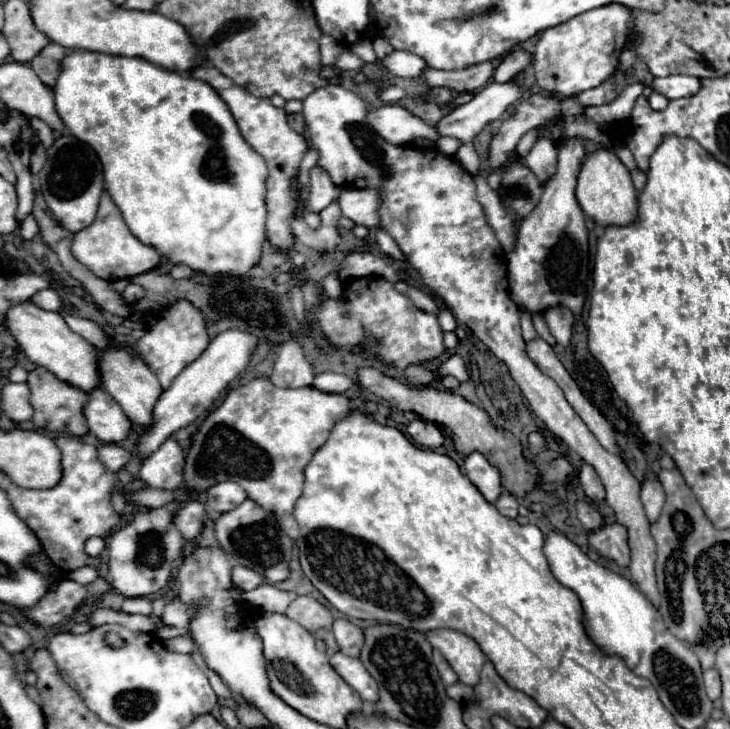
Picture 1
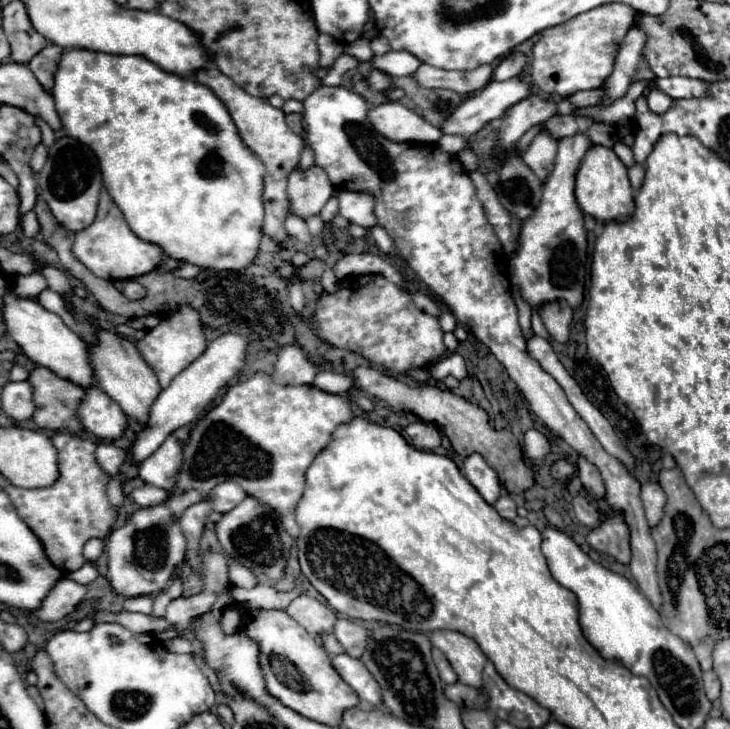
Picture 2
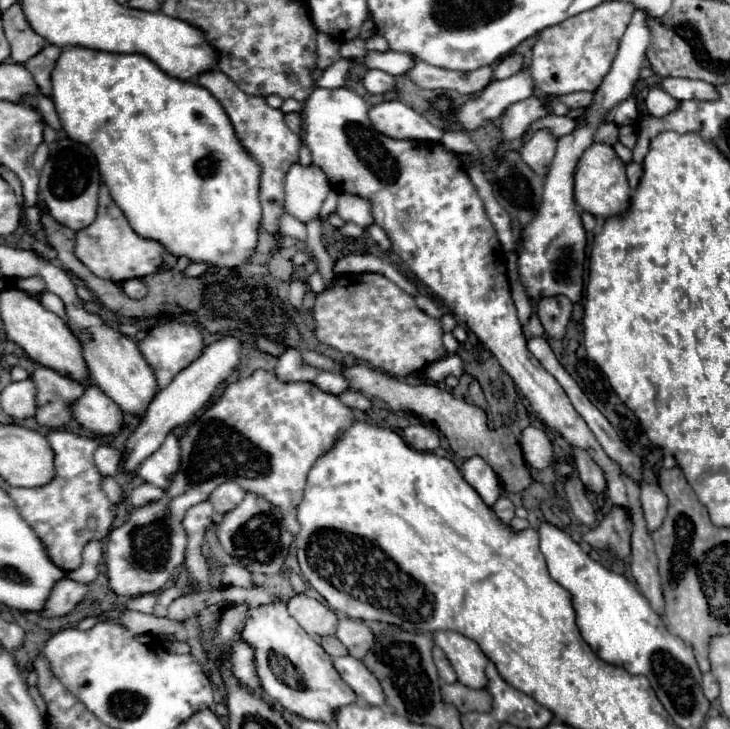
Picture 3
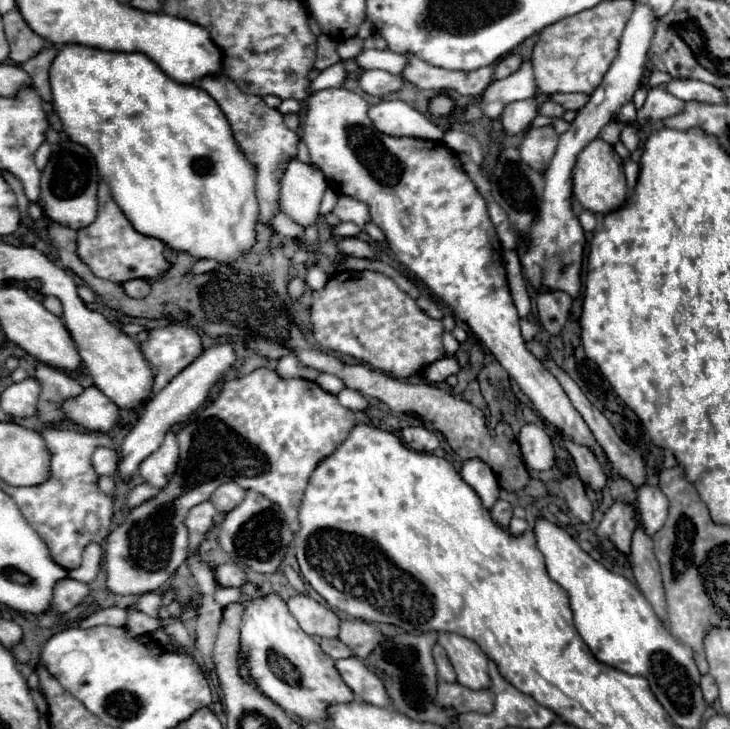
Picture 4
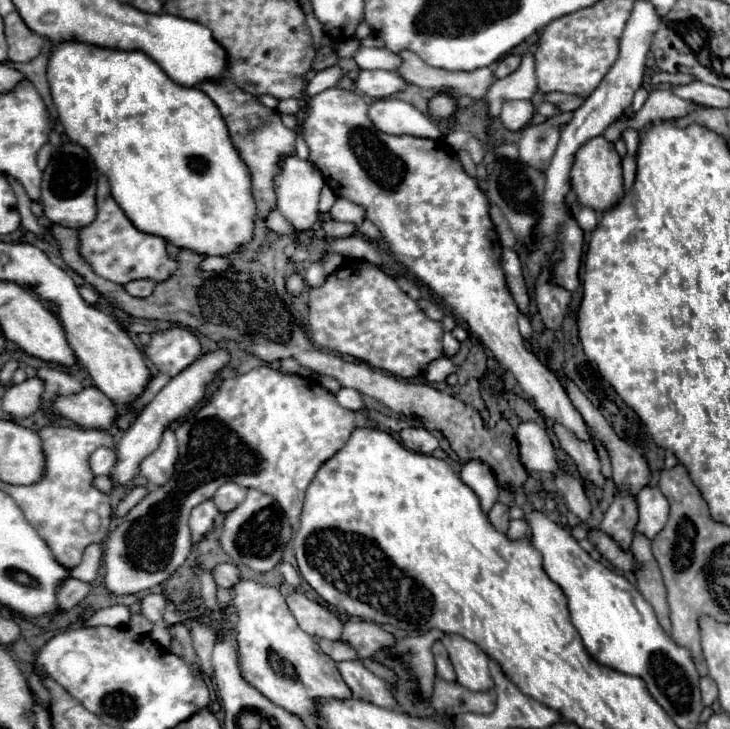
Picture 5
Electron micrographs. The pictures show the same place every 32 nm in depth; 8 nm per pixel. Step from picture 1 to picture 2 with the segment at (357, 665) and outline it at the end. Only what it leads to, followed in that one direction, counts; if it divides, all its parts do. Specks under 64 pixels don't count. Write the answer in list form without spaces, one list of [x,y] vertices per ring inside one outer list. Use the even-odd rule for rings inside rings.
[[[338,654],[332,658],[332,666],[342,676],[342,680],[354,688],[354,692],[362,702],[372,706],[382,706],[380,684],[376,684],[376,678],[358,658],[352,658],[348,654]]]

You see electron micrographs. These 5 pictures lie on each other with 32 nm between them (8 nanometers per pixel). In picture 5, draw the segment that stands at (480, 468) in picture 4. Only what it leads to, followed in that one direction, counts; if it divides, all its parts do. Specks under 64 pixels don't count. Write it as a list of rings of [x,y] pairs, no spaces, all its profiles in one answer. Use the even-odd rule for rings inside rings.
[[[470,460],[462,466],[462,472],[460,472],[460,480],[470,486],[474,490],[474,494],[480,498],[480,504],[482,504],[482,510],[488,512],[496,498],[498,498],[498,486],[496,486],[496,480],[494,480],[494,474],[492,470],[478,462],[478,460]]]

